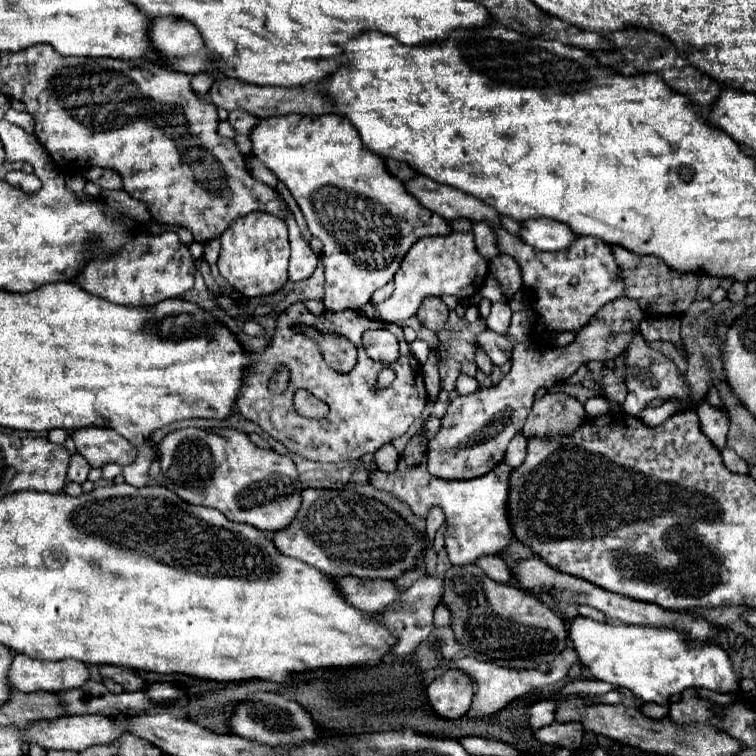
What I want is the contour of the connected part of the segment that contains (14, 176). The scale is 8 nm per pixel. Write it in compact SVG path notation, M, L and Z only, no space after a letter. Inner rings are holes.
M9 172L7 174L7 182L11 184L11 186L15 186L15 188L19 188L19 190L23 190L23 192L27 192L27 194L35 194L35 192L39 192L39 188L41 188L41 180L35 176L35 174L25 174L25 172Z

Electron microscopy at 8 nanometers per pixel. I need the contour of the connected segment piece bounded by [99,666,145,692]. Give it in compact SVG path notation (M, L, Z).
M99 666L99 676L101 678L111 678L113 682L121 684L127 692L135 692L141 690L145 686L145 682L129 668L115 668L115 666Z

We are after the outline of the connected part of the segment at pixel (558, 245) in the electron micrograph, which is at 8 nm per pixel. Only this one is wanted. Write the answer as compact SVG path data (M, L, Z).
M533 220L531 224L521 224L521 238L525 244L547 250L547 252L559 252L569 248L577 236L567 228L567 224L559 224L555 220Z

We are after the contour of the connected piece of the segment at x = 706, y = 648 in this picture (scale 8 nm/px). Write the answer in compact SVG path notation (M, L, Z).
M577 616L569 626L569 640L579 662L603 682L627 688L643 702L665 704L671 694L687 688L707 688L719 694L737 694L739 678L731 668L729 654L717 644L687 644L667 628L643 628L627 624L601 624Z

